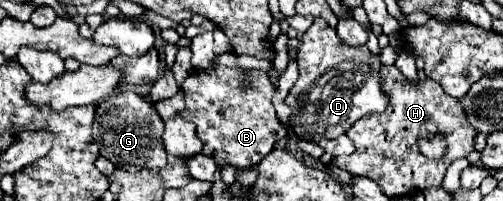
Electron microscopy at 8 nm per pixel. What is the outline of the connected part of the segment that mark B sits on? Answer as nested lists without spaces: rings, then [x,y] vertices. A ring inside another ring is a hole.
[[[211,64],[203,70],[193,70],[181,84],[181,90],[185,96],[185,108],[179,114],[195,124],[197,136],[203,142],[203,154],[211,156],[219,166],[231,164],[235,168],[247,168],[259,164],[263,156],[271,152],[273,144],[285,138],[287,134],[285,126],[279,124],[275,108],[271,104],[275,84],[271,82],[271,76],[265,70],[237,70],[221,64]]]

